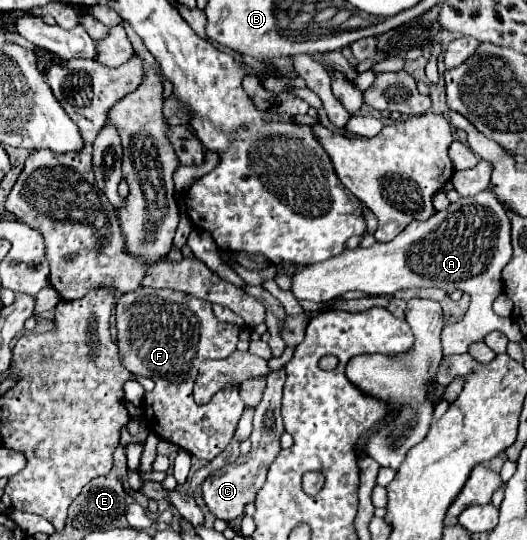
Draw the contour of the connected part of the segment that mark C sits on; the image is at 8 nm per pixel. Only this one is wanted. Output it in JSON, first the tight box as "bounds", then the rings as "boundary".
{"bounds":[201,370,285,522],"boundary":[[[277,370],[271,372],[267,376],[267,388],[263,394],[261,404],[255,408],[255,424],[253,424],[253,434],[251,434],[251,452],[245,456],[239,456],[233,464],[227,464],[219,470],[215,470],[201,486],[203,492],[203,500],[209,508],[209,512],[225,522],[231,522],[235,518],[241,518],[245,514],[245,506],[249,502],[255,502],[261,486],[267,480],[267,472],[269,466],[273,464],[273,460],[277,458],[277,454],[281,452],[281,434],[285,432],[283,426],[283,418],[281,418],[281,390],[285,384],[285,370]]]}

